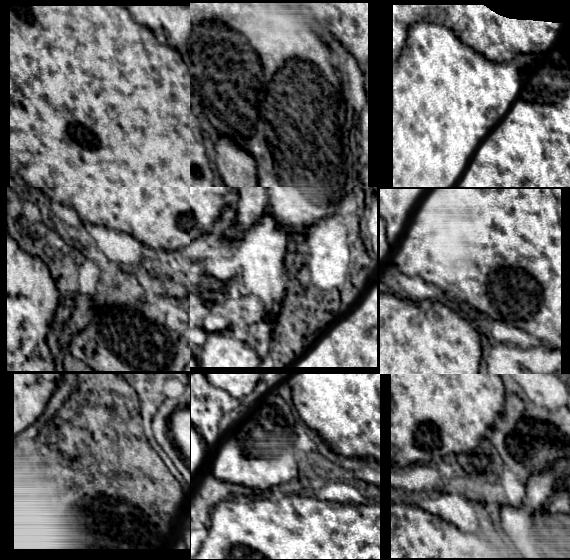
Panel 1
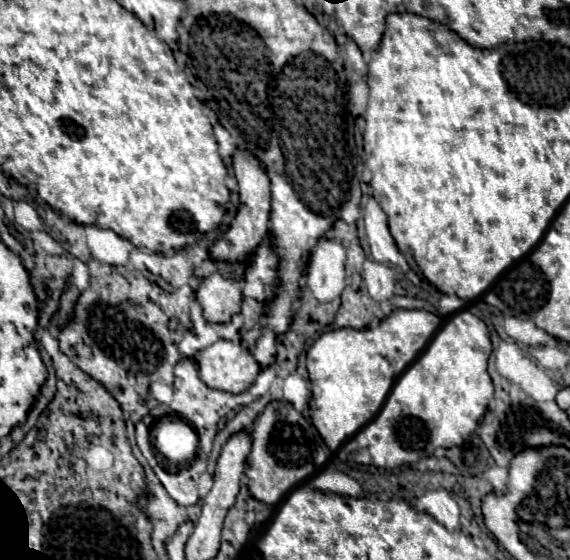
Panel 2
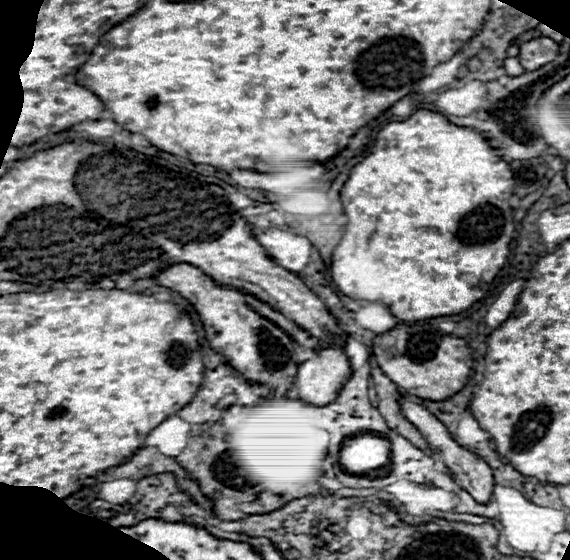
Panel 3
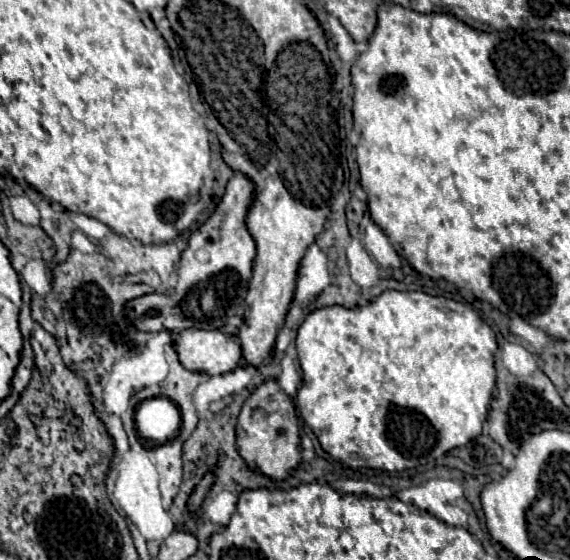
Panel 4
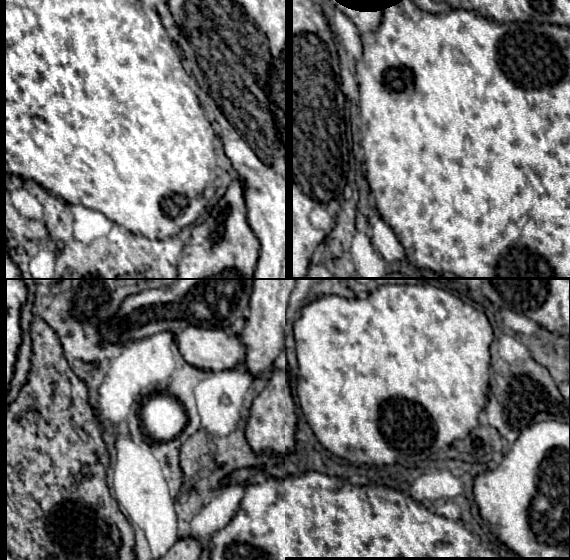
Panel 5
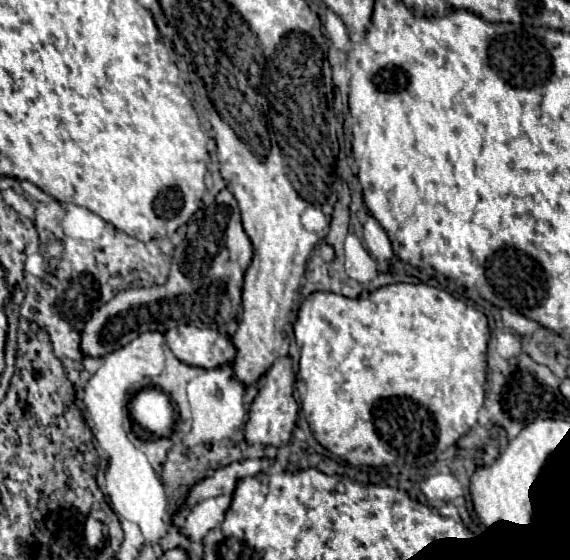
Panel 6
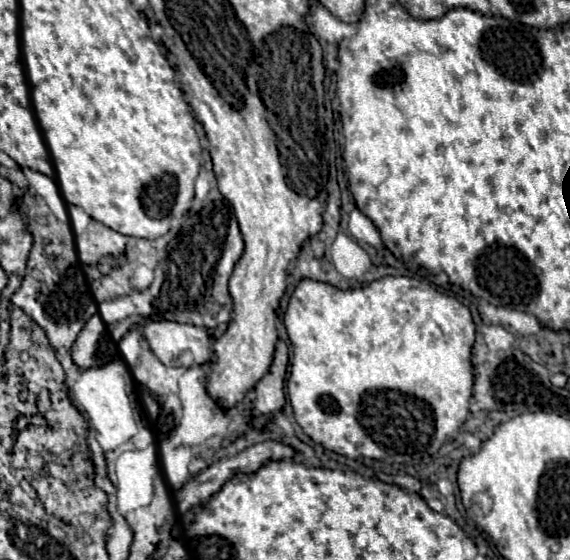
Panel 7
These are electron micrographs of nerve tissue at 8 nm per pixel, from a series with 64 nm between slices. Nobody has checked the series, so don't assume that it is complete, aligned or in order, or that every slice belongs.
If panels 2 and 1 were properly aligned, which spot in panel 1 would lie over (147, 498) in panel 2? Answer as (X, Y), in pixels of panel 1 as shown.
(168, 490)

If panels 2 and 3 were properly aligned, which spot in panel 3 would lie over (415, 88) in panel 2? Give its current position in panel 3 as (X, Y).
(156, 86)

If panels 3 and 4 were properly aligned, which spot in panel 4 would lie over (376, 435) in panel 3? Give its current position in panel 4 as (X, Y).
(181, 427)

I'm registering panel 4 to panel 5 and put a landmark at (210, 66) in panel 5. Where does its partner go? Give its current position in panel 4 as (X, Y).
(204, 69)

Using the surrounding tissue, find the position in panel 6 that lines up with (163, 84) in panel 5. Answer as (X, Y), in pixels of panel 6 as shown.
(157, 87)

